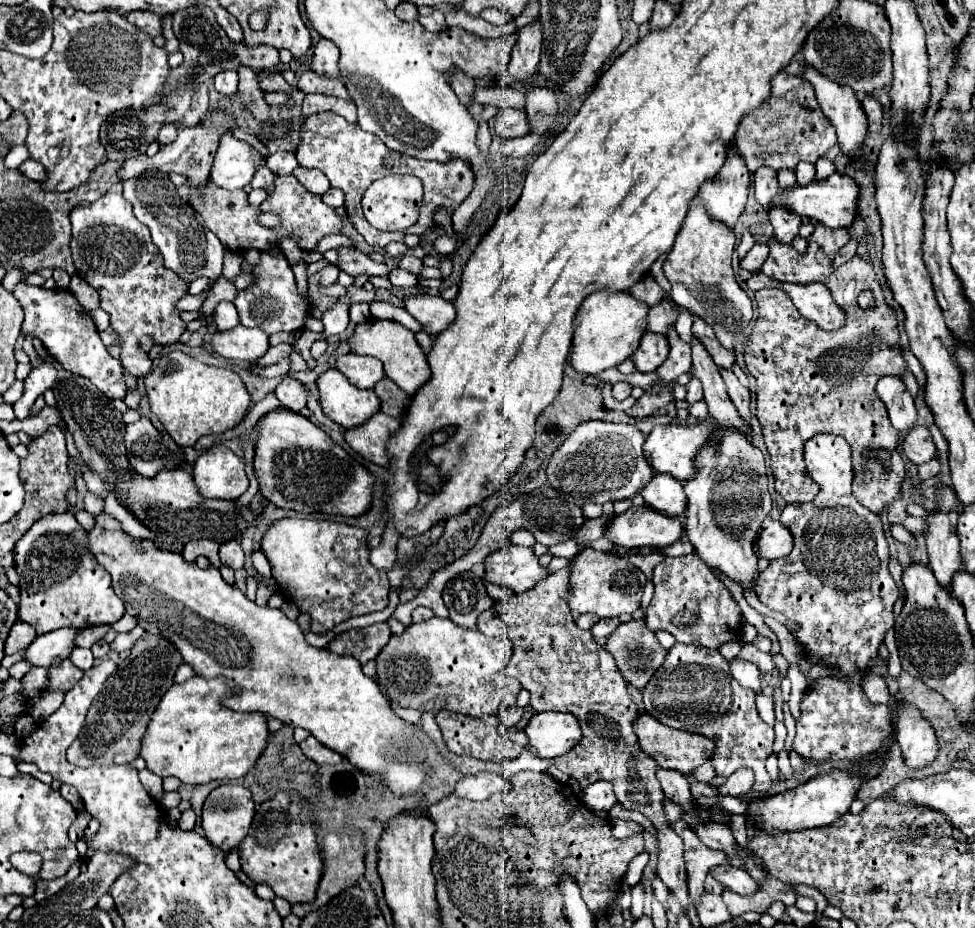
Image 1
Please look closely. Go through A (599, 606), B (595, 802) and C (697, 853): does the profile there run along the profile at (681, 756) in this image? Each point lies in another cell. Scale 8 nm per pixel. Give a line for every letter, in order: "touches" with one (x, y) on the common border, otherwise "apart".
A: apart
B: apart
C: apart

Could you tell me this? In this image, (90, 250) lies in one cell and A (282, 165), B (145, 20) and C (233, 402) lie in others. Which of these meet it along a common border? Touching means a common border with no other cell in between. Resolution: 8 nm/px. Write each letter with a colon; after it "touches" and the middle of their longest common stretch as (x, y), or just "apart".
A: apart
B: apart
C: touches (151, 369)

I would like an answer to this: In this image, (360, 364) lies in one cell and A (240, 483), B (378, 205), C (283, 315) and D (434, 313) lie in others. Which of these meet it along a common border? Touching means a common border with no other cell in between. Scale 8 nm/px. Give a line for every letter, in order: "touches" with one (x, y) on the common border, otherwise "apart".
A: apart
B: apart
C: apart
D: apart

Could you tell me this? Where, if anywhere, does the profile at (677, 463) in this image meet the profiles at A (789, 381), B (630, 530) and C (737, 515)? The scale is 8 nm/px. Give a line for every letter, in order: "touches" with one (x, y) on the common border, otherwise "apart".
A: apart
B: apart
C: touches (695, 461)

